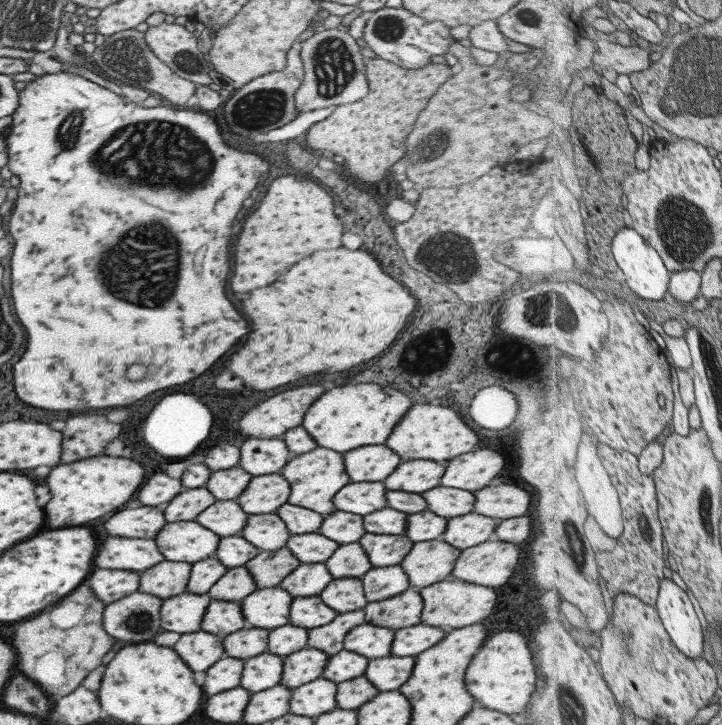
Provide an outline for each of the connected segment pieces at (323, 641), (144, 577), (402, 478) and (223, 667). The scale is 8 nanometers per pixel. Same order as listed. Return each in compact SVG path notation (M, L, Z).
M363 610L337 614L327 626L319 626L313 630L307 630L307 646L317 648L325 654L337 654L341 650L345 634L363 622Z
M159 562L139 574L139 590L157 598L181 594L190 574L190 564L185 562Z
M411 460L399 464L389 478L383 480L387 490L407 490L407 492L425 492L439 484L443 476L443 466L429 460Z
M223 658L217 660L207 672L205 672L205 684L203 690L205 694L217 694L221 690L229 690L239 684L241 676L241 666L243 662L237 658Z

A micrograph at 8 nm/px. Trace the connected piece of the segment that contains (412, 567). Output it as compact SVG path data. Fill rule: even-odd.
M417 542L401 560L399 566L407 575L411 588L423 588L449 577L459 550L441 542Z

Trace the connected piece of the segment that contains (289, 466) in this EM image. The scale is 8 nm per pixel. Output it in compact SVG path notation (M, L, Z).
M315 448L307 454L299 454L293 460L289 460L283 466L281 476L289 482L291 486L291 494L289 494L289 504L295 504L301 508L309 508L315 510L317 514L331 514L335 508L331 504L333 494L343 488L347 484L347 474L343 470L343 462L341 462L341 454L333 452L333 450L325 450L325 448Z

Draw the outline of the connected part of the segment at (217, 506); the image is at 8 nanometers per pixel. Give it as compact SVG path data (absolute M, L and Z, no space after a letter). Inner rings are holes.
M225 500L225 502L215 502L207 510L197 514L195 522L215 532L217 536L227 537L237 535L242 531L247 515L246 512L241 512L241 507L237 506L237 502Z

